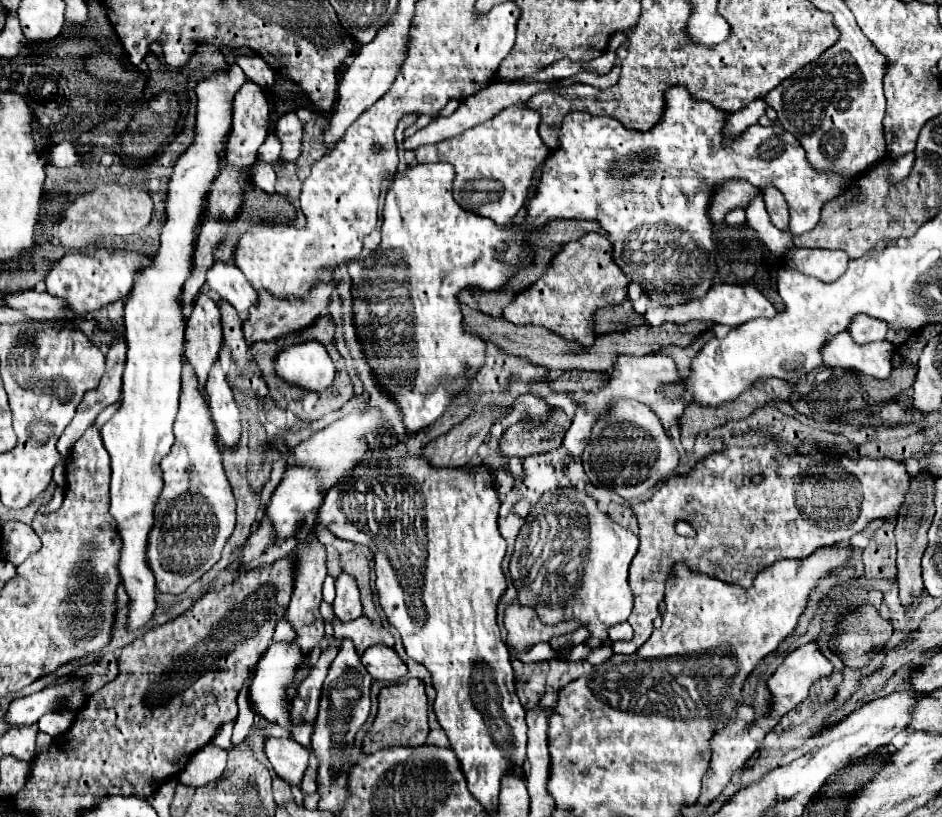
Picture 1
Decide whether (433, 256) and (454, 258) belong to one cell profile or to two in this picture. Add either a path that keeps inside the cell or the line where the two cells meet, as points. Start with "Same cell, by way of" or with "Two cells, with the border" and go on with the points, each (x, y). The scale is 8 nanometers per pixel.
Same cell, by way of (439, 250), (451, 244)

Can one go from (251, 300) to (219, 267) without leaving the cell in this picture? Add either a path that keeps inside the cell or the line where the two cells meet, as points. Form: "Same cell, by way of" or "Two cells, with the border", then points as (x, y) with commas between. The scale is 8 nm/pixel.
Same cell, by way of (237, 284)

